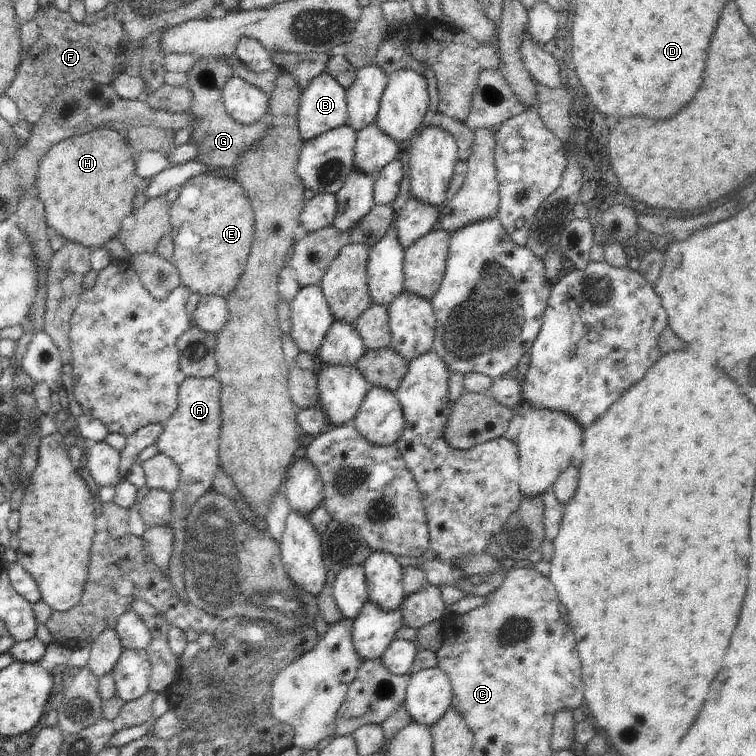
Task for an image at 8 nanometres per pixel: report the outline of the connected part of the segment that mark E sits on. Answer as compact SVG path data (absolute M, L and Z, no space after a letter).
M203 173L188 179L180 188L180 194L171 203L171 234L173 238L173 265L178 269L180 285L187 286L192 293L202 296L232 294L238 278L247 265L253 245L255 212L251 202L244 196L245 190L240 183L222 173Z

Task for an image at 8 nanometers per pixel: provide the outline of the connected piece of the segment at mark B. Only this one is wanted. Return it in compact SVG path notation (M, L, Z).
M328 73L317 76L301 92L299 133L304 143L346 122L346 89Z

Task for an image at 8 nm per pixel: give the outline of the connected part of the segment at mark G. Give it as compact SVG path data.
M210 55L202 57L192 65L186 73L188 77L186 86L192 91L193 99L190 112L197 119L190 141L199 144L199 155L196 159L209 165L221 168L234 168L238 160L246 156L246 152L252 148L261 138L267 136L273 127L268 119L263 119L251 125L243 125L236 122L226 111L222 98L222 89L225 82L233 76L232 67L224 57Z

